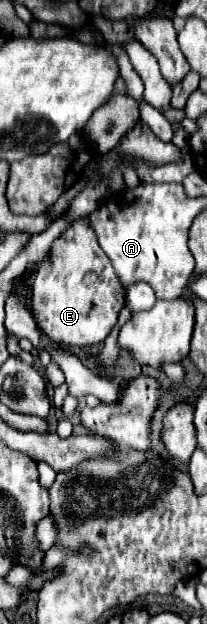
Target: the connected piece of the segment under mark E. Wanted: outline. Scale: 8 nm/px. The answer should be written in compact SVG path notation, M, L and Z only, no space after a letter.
M87 217L75 219L51 245L49 257L37 267L35 281L31 285L31 309L36 316L36 321L48 336L57 344L66 347L93 347L107 339L111 329L117 323L119 311L125 307L125 287L121 285L111 259L105 255L105 251L99 247L99 241L95 237L95 231L89 225Z

